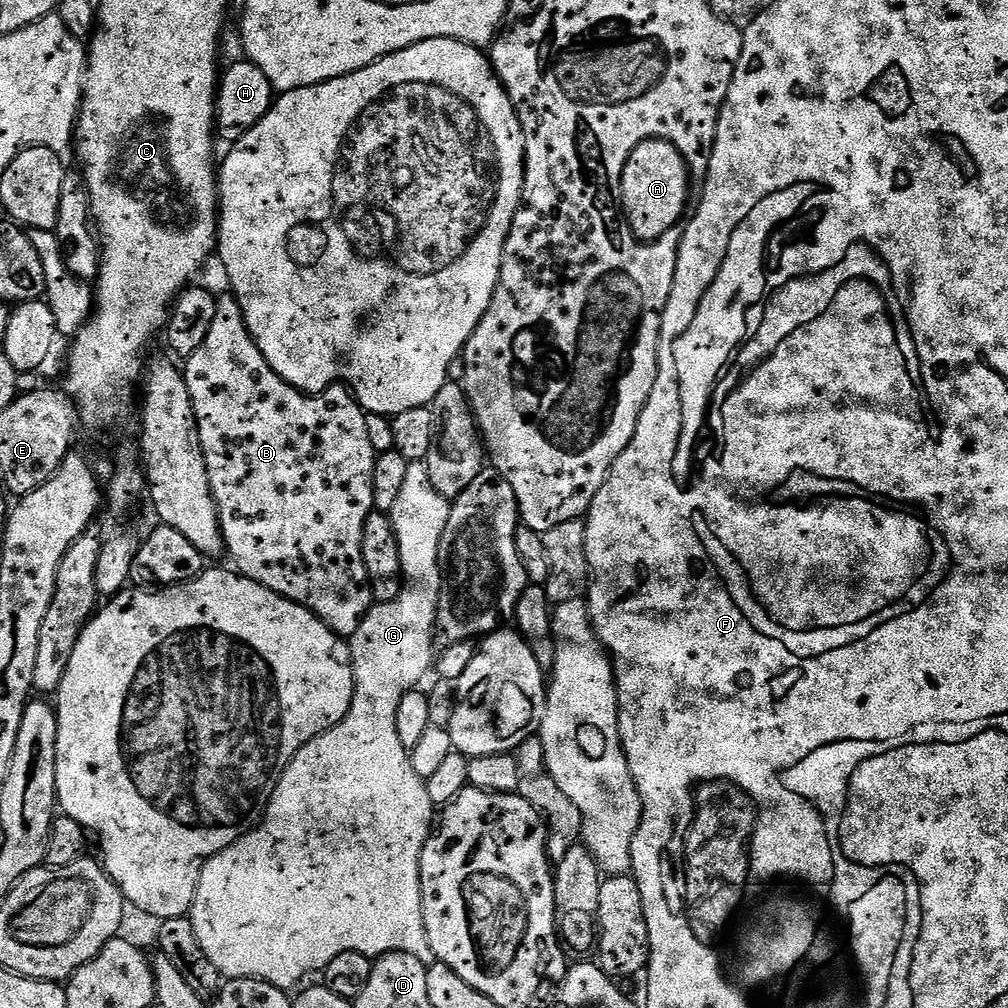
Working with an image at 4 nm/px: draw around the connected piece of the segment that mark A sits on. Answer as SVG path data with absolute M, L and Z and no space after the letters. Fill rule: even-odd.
M647 139L631 152L620 185L621 204L631 232L638 240L652 243L681 223L692 179L687 162L673 143L664 139Z

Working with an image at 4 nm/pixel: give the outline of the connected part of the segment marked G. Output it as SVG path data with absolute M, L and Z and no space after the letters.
M409 463L406 478L402 482L402 490L390 513L392 525L398 538L398 550L402 554L404 588L398 594L398 598L394 598L390 602L385 604L373 603L372 608L365 614L363 622L358 626L358 630L350 637L352 673L356 683L352 708L346 714L346 718L342 718L342 722L338 722L338 726L326 730L318 738L314 738L309 744L302 746L302 750L298 750L296 757L289 762L284 773L280 775L274 794L268 799L268 806L264 809L259 823L251 830L245 831L244 835L239 840L235 840L226 850L210 857L204 863L204 869L200 871L190 919L194 926L194 934L198 934L198 942L202 945L202 950L206 950L206 958L210 958L210 962L214 962L221 977L230 980L258 978L279 988L292 990L297 987L295 984L299 980L306 979L311 972L323 973L324 967L330 962L334 962L334 958L338 958L338 954L346 954L347 952L357 952L373 958L384 956L387 952L406 952L414 954L423 964L431 966L437 963L434 950L430 950L430 938L426 938L426 922L422 914L424 899L420 889L420 859L428 837L432 835L434 805L428 793L427 783L421 776L414 774L410 749L402 746L401 740L398 739L398 706L402 703L405 694L413 691L419 685L416 683L427 672L430 672L434 664L432 636L434 640L437 635L436 611L440 609L441 585L438 550L440 549L440 539L446 530L446 522L450 518L451 509L452 505L449 500L442 494L438 494L438 490L434 490L434 486L430 484L427 463Z

